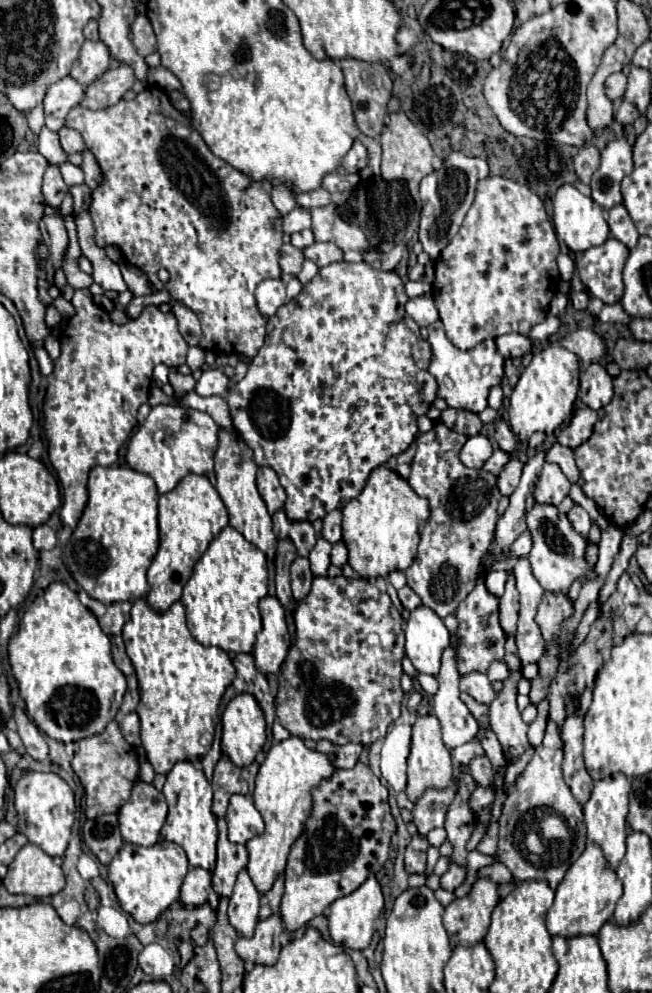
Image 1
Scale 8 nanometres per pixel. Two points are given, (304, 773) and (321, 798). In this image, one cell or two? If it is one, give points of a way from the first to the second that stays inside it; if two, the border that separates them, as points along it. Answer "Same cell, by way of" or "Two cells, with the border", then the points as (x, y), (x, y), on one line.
Two cells, with the border (302, 833), (304, 823), (311, 811), (311, 792), (315, 789), (315, 786), (319, 785), (322, 779), (331, 777), (331, 774), (337, 771), (337, 769)

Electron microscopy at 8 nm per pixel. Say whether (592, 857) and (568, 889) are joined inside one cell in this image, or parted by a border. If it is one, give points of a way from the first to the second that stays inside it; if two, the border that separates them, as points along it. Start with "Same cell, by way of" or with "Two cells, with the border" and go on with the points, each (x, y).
Same cell, by way of (586, 877)

